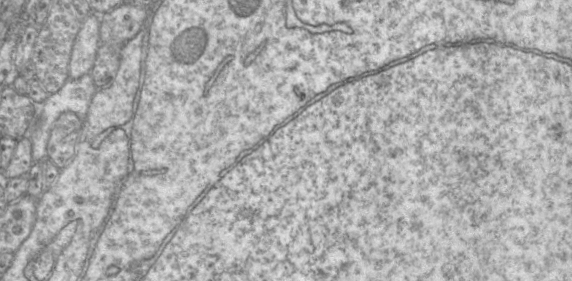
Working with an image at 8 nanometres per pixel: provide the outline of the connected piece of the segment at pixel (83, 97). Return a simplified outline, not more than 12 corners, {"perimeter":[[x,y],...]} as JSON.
{"perimeter":[[90,74],[49,94],[28,127],[33,162],[47,158],[63,112],[84,122],[97,91]]}

